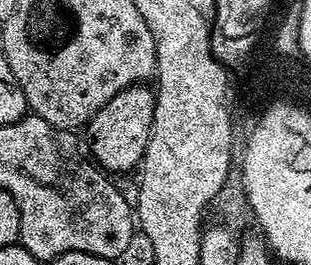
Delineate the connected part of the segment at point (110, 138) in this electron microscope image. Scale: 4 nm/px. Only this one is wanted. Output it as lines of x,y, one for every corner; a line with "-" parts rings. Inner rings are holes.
142,83
121,90
97,110
97,114
86,125
85,133
91,139
91,152
94,163
108,174
131,172
142,165
143,155
149,146
149,132
153,130
155,117
154,91
-
95,155
95,156
94,156
-
135,168
135,169
134,169

